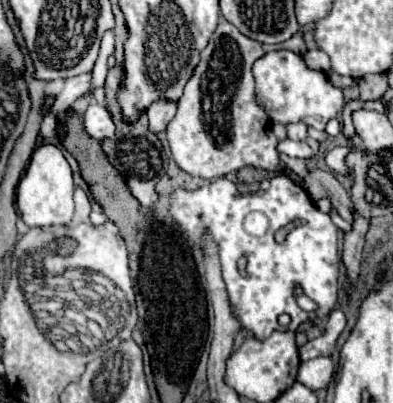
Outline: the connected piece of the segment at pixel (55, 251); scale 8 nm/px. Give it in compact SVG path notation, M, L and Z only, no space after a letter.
M76 187L74 193L76 201L76 213L74 219L68 227L44 227L44 229L30 229L16 245L16 259L22 259L26 255L40 255L42 257L42 269L54 275L64 273L66 269L88 269L88 271L98 271L106 277L110 277L116 287L120 287L126 293L128 303L134 303L134 291L132 291L132 281L130 281L130 271L128 271L128 251L126 243L120 237L118 229L114 231L100 231L96 229L90 219L88 219L88 195Z

